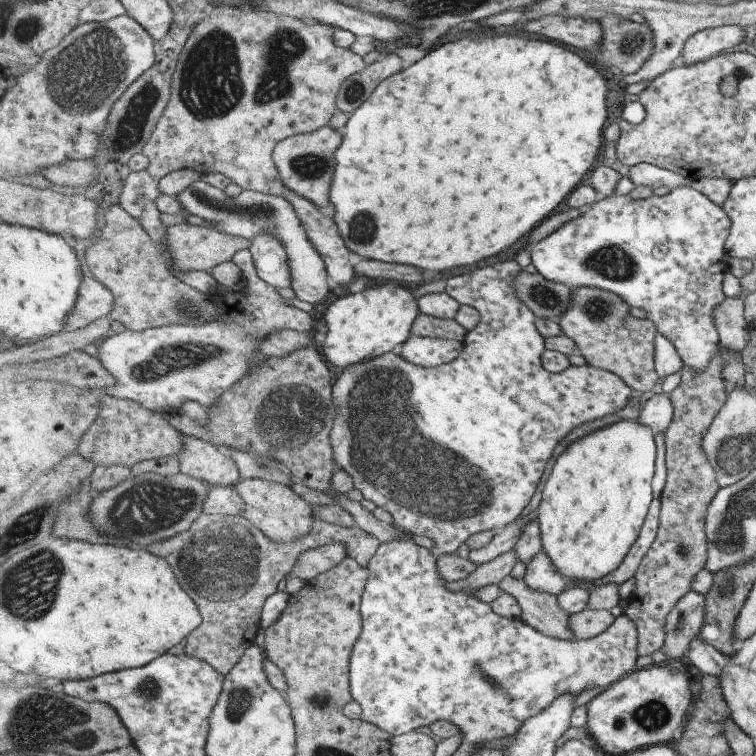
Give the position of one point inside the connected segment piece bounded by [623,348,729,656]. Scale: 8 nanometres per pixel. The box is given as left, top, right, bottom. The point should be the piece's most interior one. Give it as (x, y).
(680, 552)

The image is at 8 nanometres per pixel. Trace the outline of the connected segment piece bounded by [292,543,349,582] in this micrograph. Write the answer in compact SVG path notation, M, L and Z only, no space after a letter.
M333 543L311 549L298 558L298 564L294 566L292 574L305 582L313 581L320 574L337 566L347 556L349 556L349 547L345 543Z

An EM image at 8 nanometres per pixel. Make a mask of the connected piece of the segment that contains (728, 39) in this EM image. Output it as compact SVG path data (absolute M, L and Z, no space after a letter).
M723 25L697 31L687 40L680 64L694 65L715 55L738 49L747 36L744 27Z

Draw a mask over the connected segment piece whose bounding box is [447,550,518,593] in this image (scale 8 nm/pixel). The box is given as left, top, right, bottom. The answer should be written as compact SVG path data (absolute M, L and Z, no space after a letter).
M515 550L503 553L488 563L478 566L469 577L447 582L447 588L452 592L474 593L487 585L498 585L512 574L517 559L518 553Z

